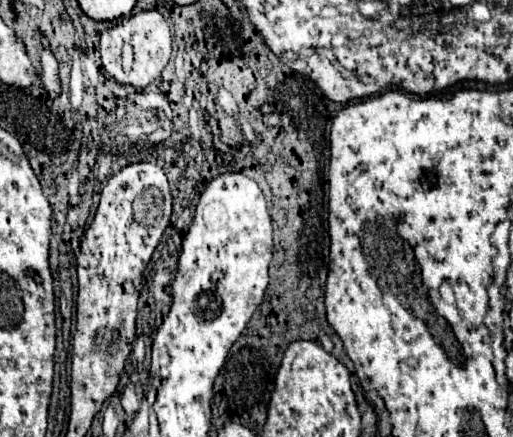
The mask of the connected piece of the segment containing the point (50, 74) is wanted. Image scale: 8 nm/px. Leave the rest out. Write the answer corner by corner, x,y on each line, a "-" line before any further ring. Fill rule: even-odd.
42,36
42,44
44,44
44,50
42,50
42,74
40,74
40,82
46,90
46,94
50,98
56,98
60,96
62,92
62,84
60,84
60,74
58,74
58,60
54,58
50,46
48,46
48,40

